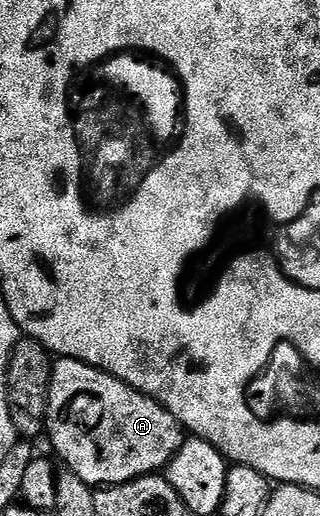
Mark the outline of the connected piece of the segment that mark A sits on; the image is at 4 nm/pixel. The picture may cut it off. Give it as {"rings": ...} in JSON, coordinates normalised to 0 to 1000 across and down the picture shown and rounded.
{"rings":[[[213,690],[175,696],[159,707],[159,746],[153,748],[153,771],[147,773],[147,818],[141,824],[144,843],[159,843],[159,860],[172,866],[172,876],[200,891],[206,913],[241,919],[253,934],[288,942],[344,942],[350,938],[388,938],[406,930],[425,930],[434,922],[466,922],[497,919],[522,905],[522,897],[547,886],[550,872],[572,862],[578,851],[575,831],[488,775],[469,775],[453,764],[441,764],[422,752],[409,752],[391,740],[378,740],[366,731],[347,729],[338,721],[319,721],[309,713],[294,713],[288,705],[269,705],[250,698],[231,698]]]}

